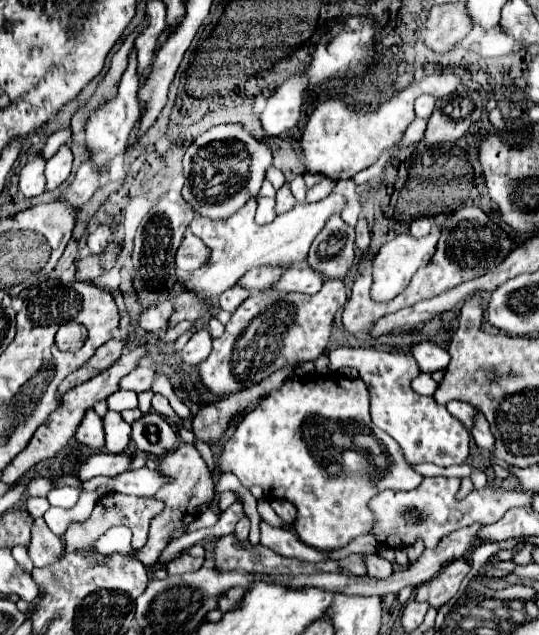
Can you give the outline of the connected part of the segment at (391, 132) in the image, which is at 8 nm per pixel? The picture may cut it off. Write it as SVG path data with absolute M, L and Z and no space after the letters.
M429 75L395 93L391 99L383 101L375 111L349 109L345 101L337 98L320 100L303 127L299 143L305 169L309 173L325 175L333 181L351 179L355 173L373 165L379 159L381 151L391 147L405 133L407 125L415 119L413 103L419 95L427 93L433 97L445 97L455 91L459 83L461 81L455 75Z

